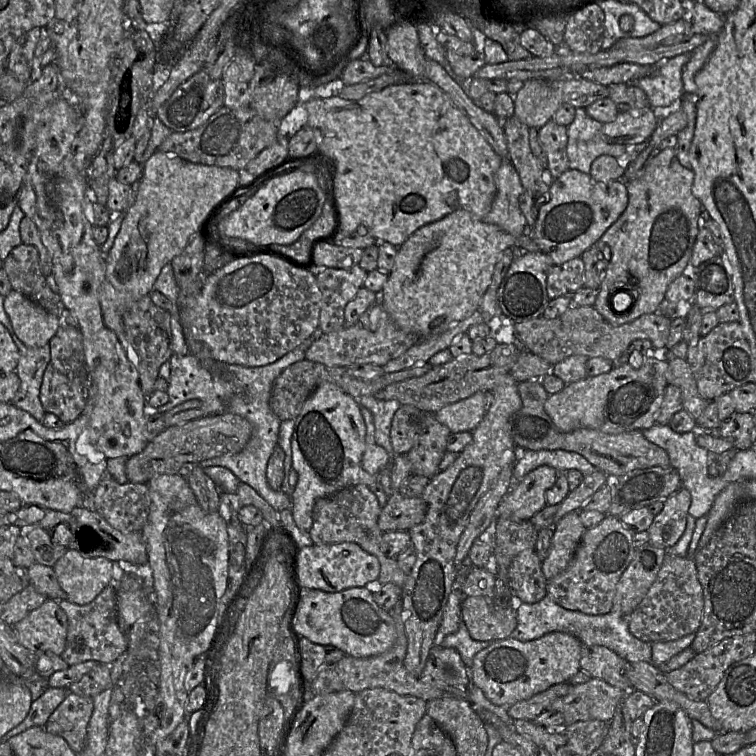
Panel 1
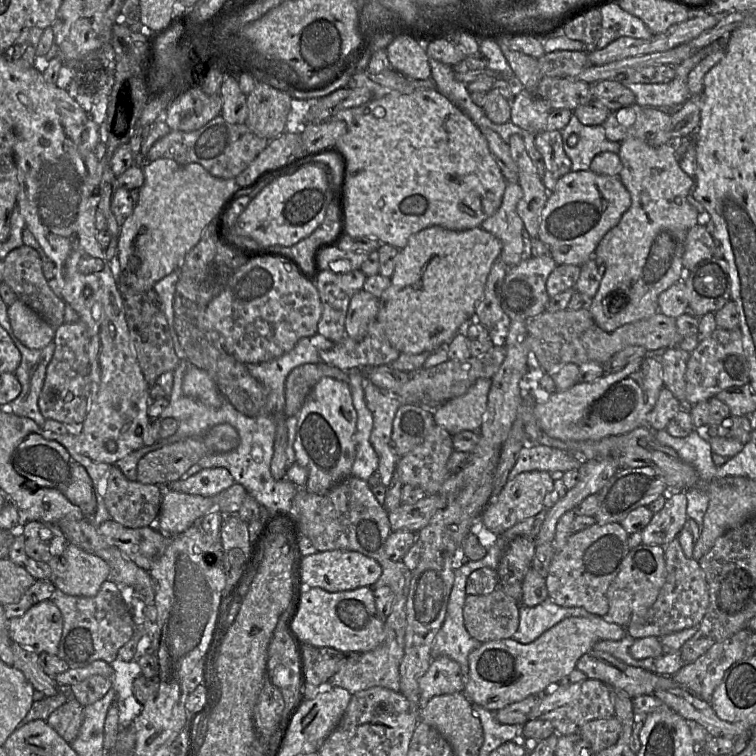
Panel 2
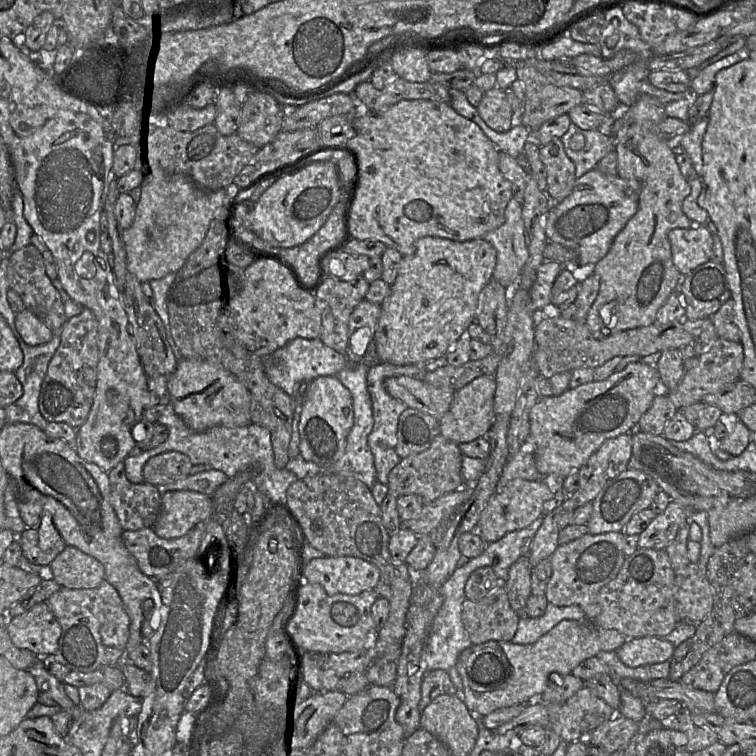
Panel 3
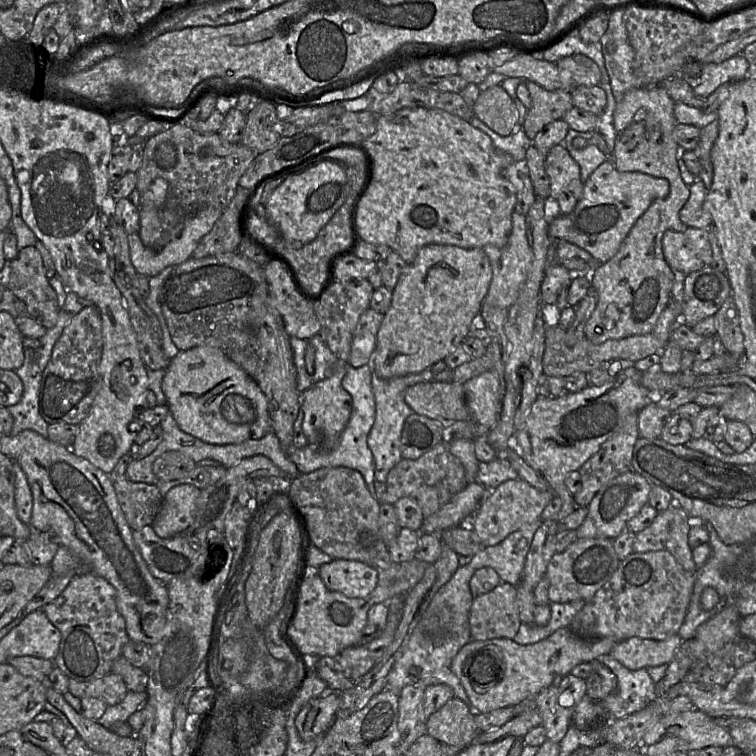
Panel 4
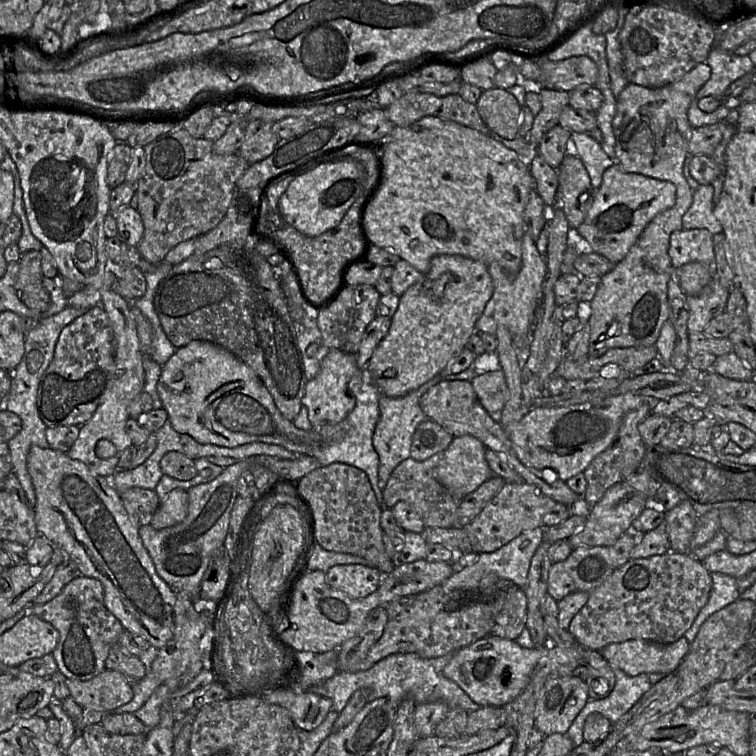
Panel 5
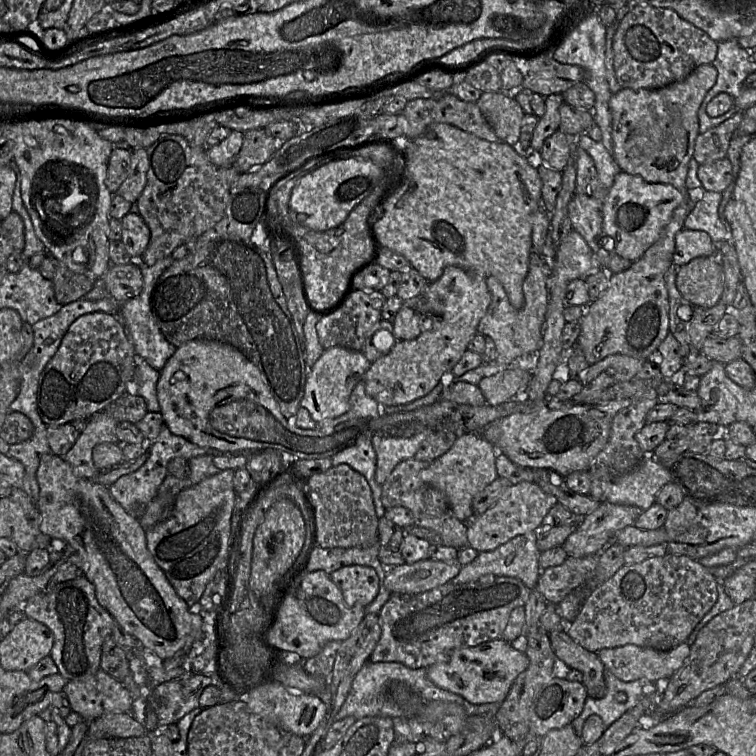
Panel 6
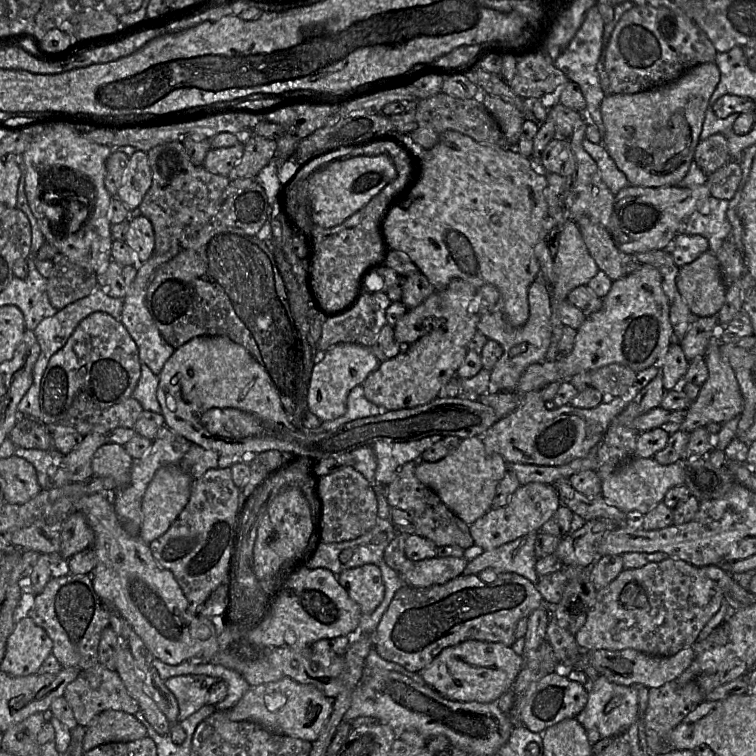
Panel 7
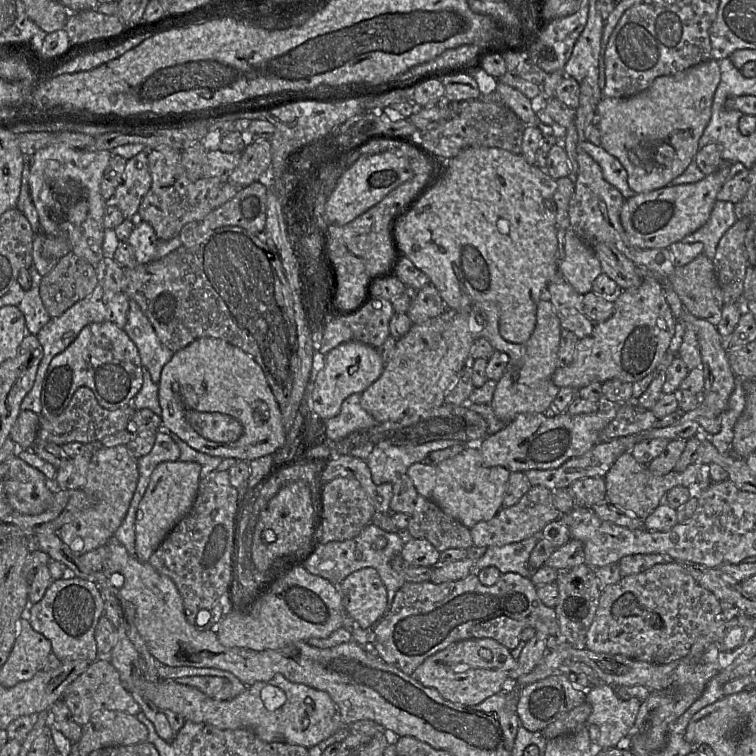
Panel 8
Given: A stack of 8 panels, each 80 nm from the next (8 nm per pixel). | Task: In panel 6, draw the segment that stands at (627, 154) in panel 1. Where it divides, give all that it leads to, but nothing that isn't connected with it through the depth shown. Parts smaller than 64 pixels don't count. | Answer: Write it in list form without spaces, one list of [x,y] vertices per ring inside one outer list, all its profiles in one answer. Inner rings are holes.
[[[587,133],[578,136],[578,145],[593,158],[599,180],[607,189],[610,189],[615,176],[622,171],[613,155],[608,152],[601,141],[594,141]]]

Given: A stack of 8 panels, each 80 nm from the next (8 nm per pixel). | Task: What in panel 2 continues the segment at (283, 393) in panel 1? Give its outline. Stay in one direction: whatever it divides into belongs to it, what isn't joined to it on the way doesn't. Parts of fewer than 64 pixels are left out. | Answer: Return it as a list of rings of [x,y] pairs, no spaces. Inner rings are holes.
[[[306,363],[295,367],[285,381],[285,407],[287,417],[297,415],[315,384],[323,377],[349,383],[349,373],[338,367],[319,363]]]

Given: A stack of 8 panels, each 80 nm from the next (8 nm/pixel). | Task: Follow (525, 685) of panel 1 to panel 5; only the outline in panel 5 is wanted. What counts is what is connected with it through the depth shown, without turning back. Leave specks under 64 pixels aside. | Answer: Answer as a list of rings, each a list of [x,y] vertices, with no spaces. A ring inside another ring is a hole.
[[[489,635],[456,651],[450,662],[444,667],[443,675],[456,683],[479,706],[503,707],[522,693],[536,666],[548,667],[549,677],[564,677],[571,675],[573,670],[581,664],[582,656],[574,647],[562,647],[547,641],[544,646],[526,649],[520,647],[514,640]]]

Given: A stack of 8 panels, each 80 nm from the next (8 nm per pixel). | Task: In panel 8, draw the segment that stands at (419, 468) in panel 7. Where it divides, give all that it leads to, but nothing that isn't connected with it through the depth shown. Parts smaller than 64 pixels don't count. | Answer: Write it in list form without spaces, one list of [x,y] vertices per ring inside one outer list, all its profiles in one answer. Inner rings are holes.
[[[465,444],[464,449],[459,454],[438,464],[414,463],[406,472],[421,496],[435,503],[445,514],[468,529],[478,522],[490,520],[502,508],[510,473],[510,471],[501,466],[484,466],[477,444]]]

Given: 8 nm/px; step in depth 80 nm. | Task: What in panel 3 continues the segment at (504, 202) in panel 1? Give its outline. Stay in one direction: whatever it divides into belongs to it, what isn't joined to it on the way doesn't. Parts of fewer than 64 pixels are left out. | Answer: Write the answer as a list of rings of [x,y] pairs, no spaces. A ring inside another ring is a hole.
[[[513,197],[505,209],[505,222],[486,233],[483,238],[497,252],[492,278],[511,293],[511,289],[518,286],[518,280],[529,258],[521,203]]]

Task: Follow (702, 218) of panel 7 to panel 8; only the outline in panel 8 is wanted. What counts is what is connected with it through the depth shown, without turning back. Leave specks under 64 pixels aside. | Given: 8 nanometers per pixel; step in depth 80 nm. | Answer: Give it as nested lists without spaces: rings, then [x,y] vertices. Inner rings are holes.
[[[717,200],[708,221],[681,241],[684,243],[701,242],[703,244],[703,254],[709,259],[713,259],[719,240],[736,221],[734,203]]]

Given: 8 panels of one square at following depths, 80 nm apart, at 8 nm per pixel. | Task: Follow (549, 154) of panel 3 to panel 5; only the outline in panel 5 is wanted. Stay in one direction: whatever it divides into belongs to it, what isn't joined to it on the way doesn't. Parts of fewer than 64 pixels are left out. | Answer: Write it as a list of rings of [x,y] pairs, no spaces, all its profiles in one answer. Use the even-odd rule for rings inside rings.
[[[567,153],[556,170],[559,181],[556,200],[562,203],[562,209],[569,225],[576,230],[583,223],[587,212],[591,208],[597,189],[591,185],[588,171],[577,155]]]

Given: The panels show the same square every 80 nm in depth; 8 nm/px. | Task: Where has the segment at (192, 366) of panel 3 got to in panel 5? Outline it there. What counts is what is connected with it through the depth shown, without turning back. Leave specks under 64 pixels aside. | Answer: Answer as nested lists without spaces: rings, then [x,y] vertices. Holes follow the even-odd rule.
[[[195,340],[191,341],[187,345],[178,348],[175,353],[168,359],[168,361],[162,365],[162,371],[157,382],[157,393],[162,401],[163,408],[168,413],[168,420],[175,431],[181,434],[187,434],[191,436],[195,441],[200,444],[213,444],[221,447],[234,448],[240,445],[262,442],[267,444],[275,444],[284,447],[285,449],[293,452],[295,455],[308,455],[313,456],[319,449],[325,447],[333,441],[341,441],[341,432],[344,428],[344,422],[336,424],[326,424],[321,427],[311,429],[309,431],[298,429],[293,423],[283,417],[281,412],[276,407],[273,397],[269,393],[268,389],[256,373],[238,357],[236,357],[230,351],[213,344],[208,341]]]

